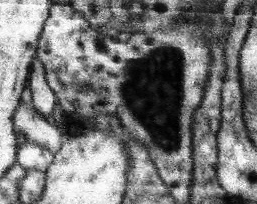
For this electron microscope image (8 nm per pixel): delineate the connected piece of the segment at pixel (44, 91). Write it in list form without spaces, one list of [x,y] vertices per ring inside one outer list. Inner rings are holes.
[[[34,56],[28,85],[32,90],[31,105],[42,115],[50,115],[54,104],[58,101],[46,80],[46,70],[39,57]]]

